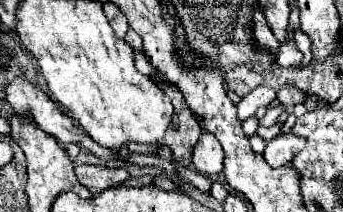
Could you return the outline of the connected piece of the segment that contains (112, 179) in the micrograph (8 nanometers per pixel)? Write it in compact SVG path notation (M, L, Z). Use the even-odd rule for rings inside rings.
M76 165L74 167L78 181L88 187L94 195L122 185L126 179L130 179L130 173L126 169L108 169L108 167L96 167L96 165Z

